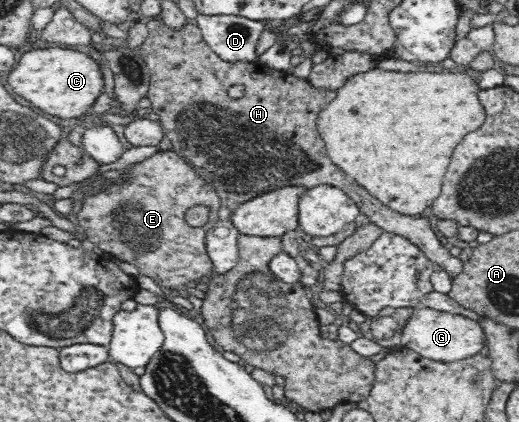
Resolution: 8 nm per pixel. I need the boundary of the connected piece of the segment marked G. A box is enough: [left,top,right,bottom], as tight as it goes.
[402,306,486,363]

